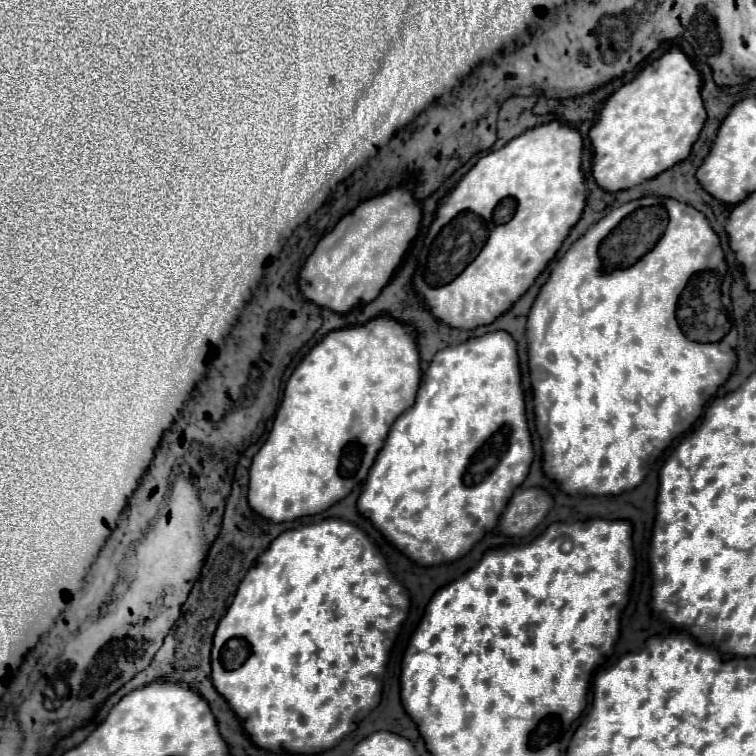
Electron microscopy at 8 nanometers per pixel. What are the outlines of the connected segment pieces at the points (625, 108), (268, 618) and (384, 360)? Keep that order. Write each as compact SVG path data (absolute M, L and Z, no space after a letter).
M672 47L660 59L652 61L644 71L612 93L606 103L598 111L598 119L590 127L590 143L592 143L592 177L608 193L616 193L622 189L632 189L658 173L670 169L674 163L684 161L690 155L692 143L698 139L698 133L704 125L706 111L700 99L700 73L688 61L688 57L678 49Z
M326 519L318 525L306 525L292 531L284 531L278 535L266 553L262 553L256 561L256 565L246 573L242 579L242 585L238 585L238 593L234 595L234 601L222 621L218 623L218 629L214 633L214 645L212 645L212 681L218 693L230 701L230 707L242 721L242 729L246 731L248 739L262 751L288 751L288 753L302 753L302 755L314 755L324 753L332 749L344 735L352 733L358 723L380 703L380 683L378 677L384 671L386 655L396 639L398 627L406 619L408 611L408 595L404 589L390 577L384 557L376 551L376 547L370 543L364 531L358 527L342 521L342 519Z
M376 317L364 325L328 333L328 337L312 347L294 369L284 387L284 397L276 411L272 431L252 459L248 483L250 509L262 513L266 521L286 523L322 513L344 499L366 479L368 469L386 443L394 419L414 403L418 383L420 357L414 335L408 327L388 317Z

